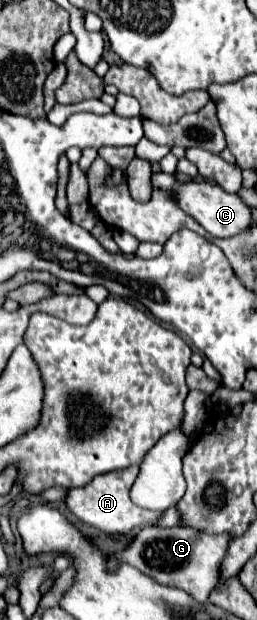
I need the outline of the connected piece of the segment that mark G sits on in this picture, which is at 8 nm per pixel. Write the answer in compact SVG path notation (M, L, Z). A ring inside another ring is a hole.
M146 526L136 536L134 542L120 554L110 558L110 566L118 566L120 562L130 562L130 566L142 570L150 578L160 584L176 586L188 594L192 594L198 602L208 602L210 592L220 584L220 566L226 556L230 534L204 534L188 526L174 528L158 528Z

